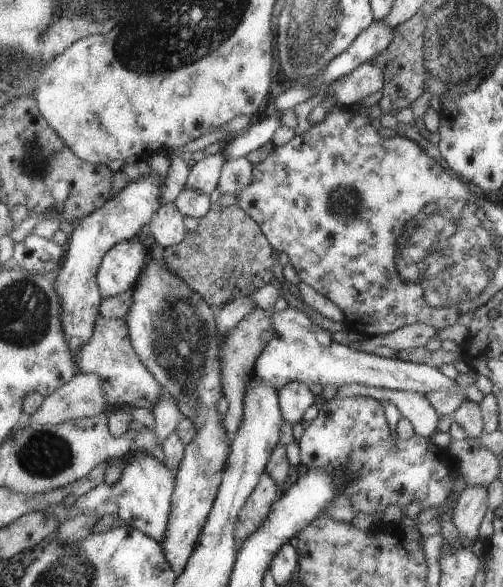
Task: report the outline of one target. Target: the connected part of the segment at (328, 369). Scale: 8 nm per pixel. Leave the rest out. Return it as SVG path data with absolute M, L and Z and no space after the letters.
M287 308L273 314L273 331L275 335L270 339L266 348L261 352L261 356L257 358L256 365L252 374L257 381L271 382L275 389L278 390L284 385L288 385L290 381L298 381L310 386L311 384L321 384L322 387L327 384L332 386L342 386L359 384L367 387L382 387L399 391L412 391L415 393L426 393L443 390L458 390L458 382L454 379L446 377L440 369L431 367L426 363L413 363L412 361L400 360L400 358L379 357L375 353L366 353L351 349L348 345L336 344L330 334L326 330L316 326L304 312L298 309Z

